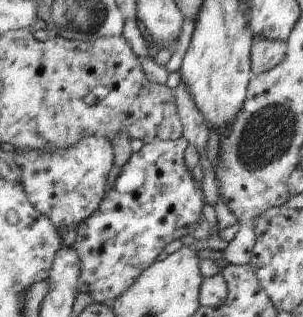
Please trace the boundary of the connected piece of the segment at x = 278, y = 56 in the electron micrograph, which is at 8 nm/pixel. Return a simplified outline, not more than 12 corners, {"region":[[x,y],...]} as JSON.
{"region":[[256,38],[250,53],[254,75],[285,59],[286,41]]}

